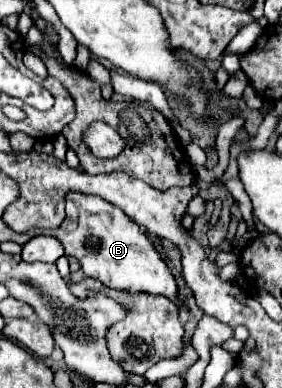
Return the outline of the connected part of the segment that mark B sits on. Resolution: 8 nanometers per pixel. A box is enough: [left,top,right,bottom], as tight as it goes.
[47,192,179,302]

